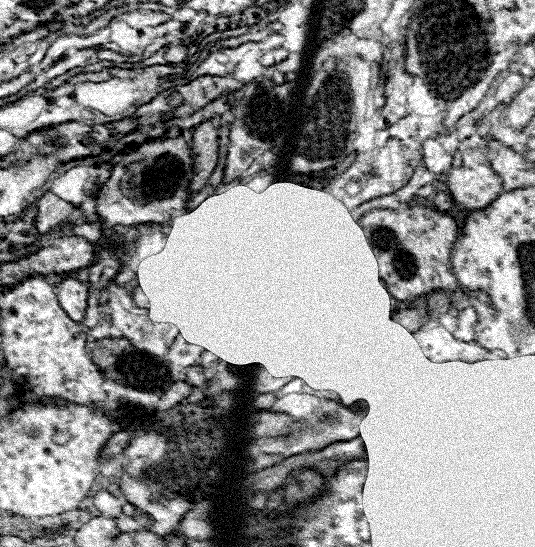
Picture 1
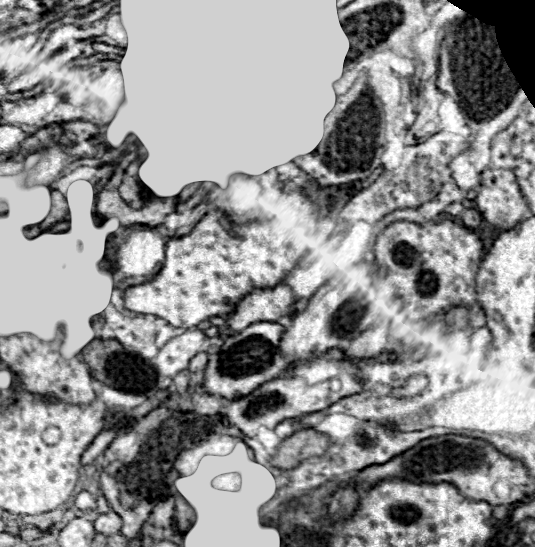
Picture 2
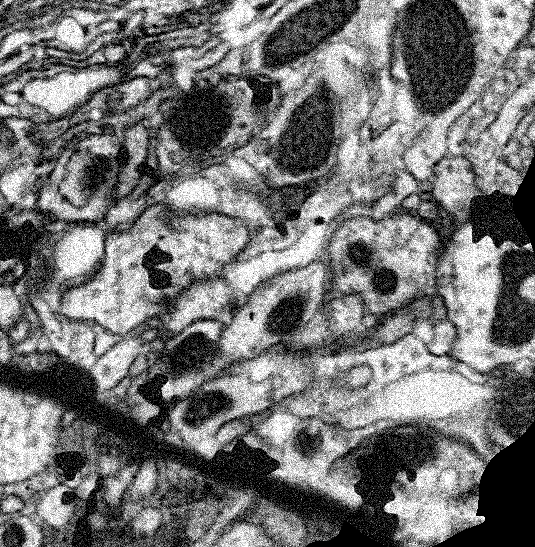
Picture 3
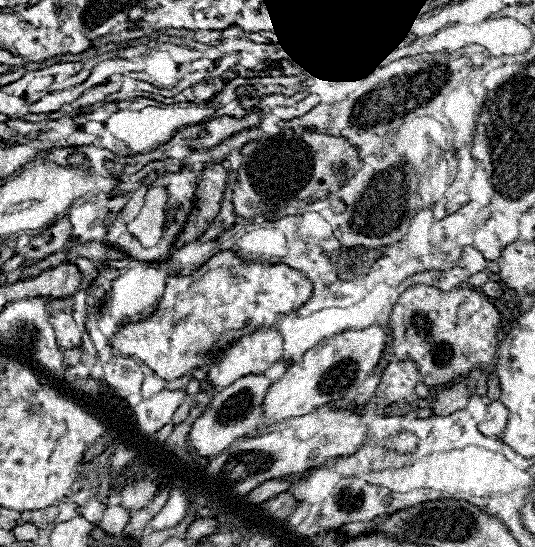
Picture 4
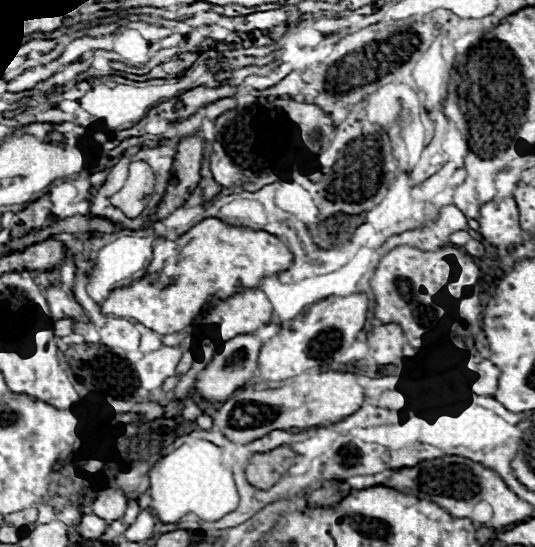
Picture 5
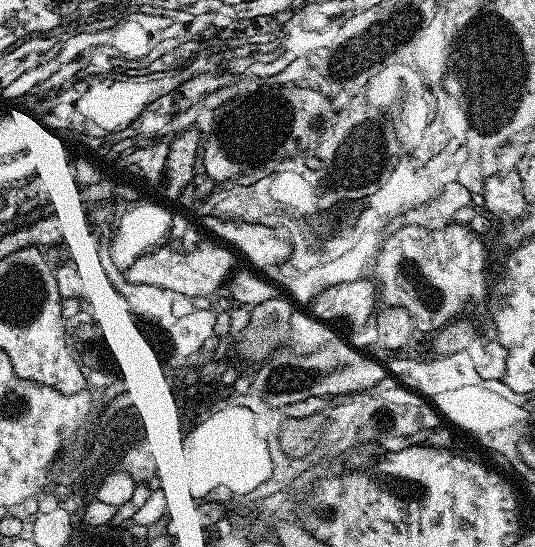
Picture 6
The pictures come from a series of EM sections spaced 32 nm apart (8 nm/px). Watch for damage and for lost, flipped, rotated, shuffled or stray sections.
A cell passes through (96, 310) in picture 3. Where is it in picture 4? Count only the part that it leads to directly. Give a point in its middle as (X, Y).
(223, 302)

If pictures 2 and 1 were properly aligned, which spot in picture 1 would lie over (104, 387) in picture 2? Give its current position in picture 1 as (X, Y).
(116, 386)

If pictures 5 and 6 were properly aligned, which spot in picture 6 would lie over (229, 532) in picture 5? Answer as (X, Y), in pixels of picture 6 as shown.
(263, 503)

